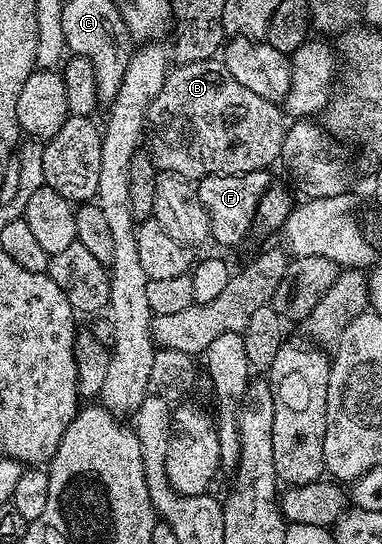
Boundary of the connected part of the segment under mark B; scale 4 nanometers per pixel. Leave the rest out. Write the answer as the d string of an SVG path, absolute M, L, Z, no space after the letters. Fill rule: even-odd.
M208 58L195 64L177 64L170 69L169 74L165 77L163 88L159 88L159 96L155 96L155 100L151 100L149 105L147 153L153 159L158 171L167 174L178 174L190 180L200 180L207 176L219 176L220 174L246 174L247 172L272 167L272 162L276 163L280 159L286 129L287 118L278 103L268 102L262 96L257 96L254 92L251 92L250 89L243 88L239 81L232 78L223 61Z

